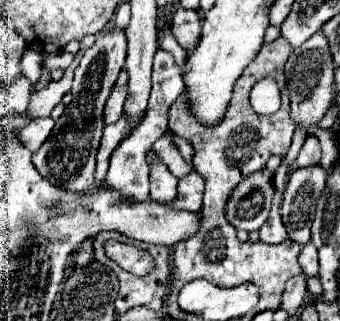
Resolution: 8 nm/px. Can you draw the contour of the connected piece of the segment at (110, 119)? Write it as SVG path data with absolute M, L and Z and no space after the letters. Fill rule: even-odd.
M121 71L117 83L115 83L113 89L111 89L111 95L107 97L105 109L103 109L103 121L105 121L107 125L109 125L109 123L115 123L115 121L121 117L125 97L127 97L127 71Z

